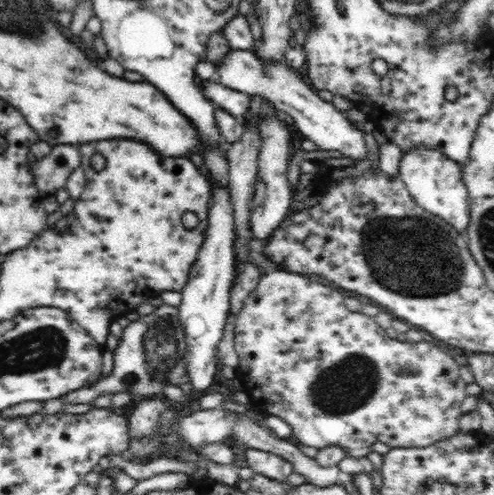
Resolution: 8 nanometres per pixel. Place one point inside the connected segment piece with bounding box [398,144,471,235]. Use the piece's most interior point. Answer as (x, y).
(435, 181)

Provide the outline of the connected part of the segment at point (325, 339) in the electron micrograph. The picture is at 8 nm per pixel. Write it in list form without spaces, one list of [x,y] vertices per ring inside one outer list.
[[[272,271],[263,275],[258,286],[248,295],[244,301],[242,310],[238,312],[235,320],[235,351],[239,358],[239,368],[235,372],[241,381],[242,390],[250,398],[250,406],[255,412],[265,415],[274,415],[286,421],[292,427],[292,434],[301,444],[314,448],[342,447],[346,449],[348,456],[360,458],[367,456],[376,442],[383,442],[392,448],[424,448],[439,440],[448,438],[456,432],[460,432],[459,418],[463,412],[460,409],[462,400],[466,397],[466,383],[460,377],[460,368],[456,358],[448,356],[447,351],[428,342],[408,344],[399,342],[390,336],[390,333],[380,328],[374,321],[362,312],[352,312],[344,304],[344,296],[330,286],[320,284],[312,280],[310,276],[300,275],[286,271]]]

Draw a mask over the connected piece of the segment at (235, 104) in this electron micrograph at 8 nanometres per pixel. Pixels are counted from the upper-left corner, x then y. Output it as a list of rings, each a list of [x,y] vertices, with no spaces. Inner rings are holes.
[[[203,81],[201,90],[210,98],[215,106],[223,108],[232,116],[242,119],[250,111],[251,95],[245,92],[238,92],[232,88],[223,86],[222,83]]]

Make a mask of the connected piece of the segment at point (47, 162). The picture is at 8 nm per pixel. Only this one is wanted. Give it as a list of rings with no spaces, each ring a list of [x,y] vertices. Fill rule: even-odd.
[[[72,144],[53,146],[44,158],[27,164],[38,191],[45,195],[54,195],[59,188],[65,188],[66,180],[79,166],[80,151]]]

